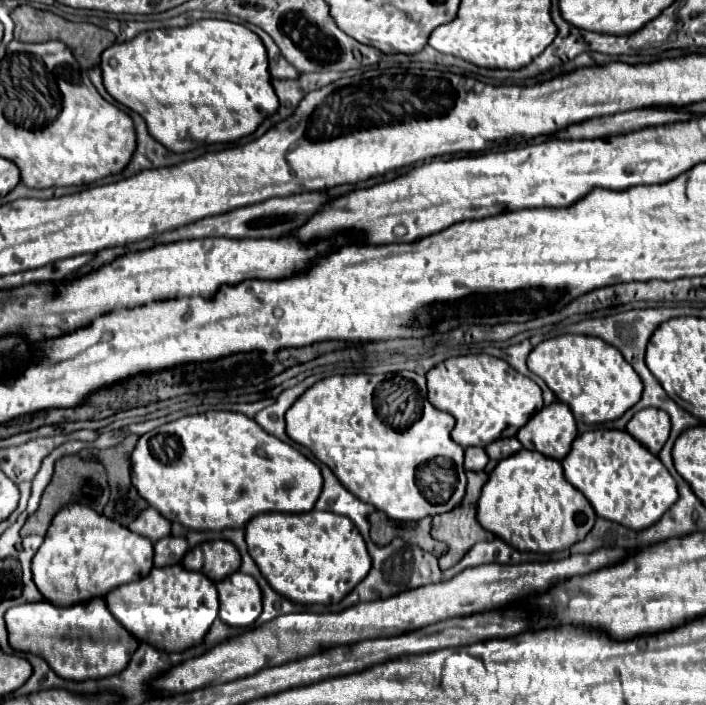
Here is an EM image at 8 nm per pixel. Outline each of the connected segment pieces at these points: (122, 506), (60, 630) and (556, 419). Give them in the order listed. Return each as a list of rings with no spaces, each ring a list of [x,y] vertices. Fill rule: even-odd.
[[[127,435],[123,443],[95,453],[107,471],[107,481],[111,489],[111,499],[105,505],[103,515],[113,521],[119,521],[125,527],[137,517],[137,513],[147,509],[147,501],[137,495],[131,483],[129,457],[135,449],[137,439],[139,439],[137,435]]]
[[[47,601],[15,605],[5,613],[5,623],[9,631],[9,643],[15,651],[41,655],[51,669],[73,681],[109,677],[123,671],[129,663],[131,651],[125,647],[127,641],[135,641],[117,621],[107,619],[107,609],[103,603],[91,601],[85,605],[75,605],[69,609],[55,607]]]
[[[561,401],[543,407],[537,413],[537,417],[533,417],[517,433],[517,439],[523,443],[525,449],[539,451],[557,461],[561,461],[569,453],[575,437],[577,437],[575,417],[571,409]]]

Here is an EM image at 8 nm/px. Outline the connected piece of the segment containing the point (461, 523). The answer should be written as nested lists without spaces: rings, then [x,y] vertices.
[[[467,471],[467,493],[461,501],[461,505],[457,505],[457,509],[449,511],[449,513],[443,513],[443,515],[437,515],[433,517],[433,525],[431,525],[431,537],[437,539],[437,541],[445,541],[449,545],[449,551],[439,559],[439,567],[445,571],[453,565],[457,565],[457,561],[461,561],[461,557],[479,541],[491,541],[495,535],[487,529],[483,529],[477,521],[477,499],[481,495],[481,487],[485,485],[487,481],[487,475],[481,471],[481,473],[471,473]]]

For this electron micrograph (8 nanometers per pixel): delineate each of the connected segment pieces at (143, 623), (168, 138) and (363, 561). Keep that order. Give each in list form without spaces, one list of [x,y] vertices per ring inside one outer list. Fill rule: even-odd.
[[[181,565],[153,567],[147,577],[109,591],[105,605],[129,633],[165,651],[183,651],[199,645],[217,619],[219,609],[215,583],[203,573],[187,571]]]
[[[203,19],[181,29],[155,29],[127,43],[115,43],[101,55],[101,71],[109,95],[137,111],[145,119],[151,137],[173,153],[187,153],[209,143],[233,143],[255,133],[263,119],[279,107],[261,37],[245,25],[231,21]]]
[[[309,511],[309,513],[263,513],[253,517],[245,527],[245,539],[249,545],[249,555],[257,563],[261,575],[269,581],[269,585],[283,597],[301,603],[339,603],[371,569],[371,557],[367,553],[365,541],[359,529],[349,521],[349,517],[341,517],[329,511]]]

